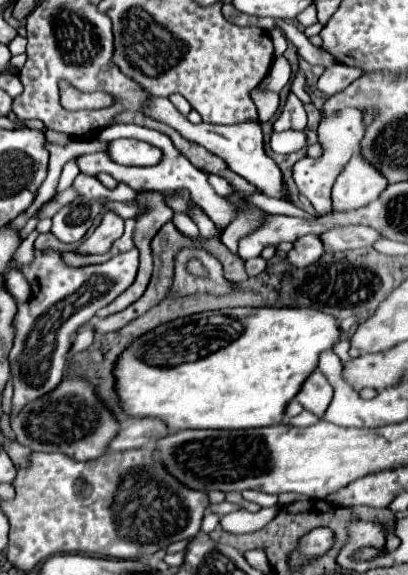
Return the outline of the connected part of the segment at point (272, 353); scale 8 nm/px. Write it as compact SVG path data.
M225 308L225 310L215 310L215 312L201 312L193 314L187 318L179 318L173 322L167 322L167 326L159 326L145 336L137 338L131 342L131 346L121 354L117 362L117 392L123 402L123 408L131 416L151 416L151 418L161 418L167 422L167 426L177 432L177 430L187 430L187 428L213 428L213 430L239 430L239 428L263 428L263 426L277 426L283 422L283 414L287 404L297 396L301 390L303 382L317 370L319 354L325 350L331 350L339 338L341 338L341 328L337 320L329 314L323 314L319 310L311 308Z

